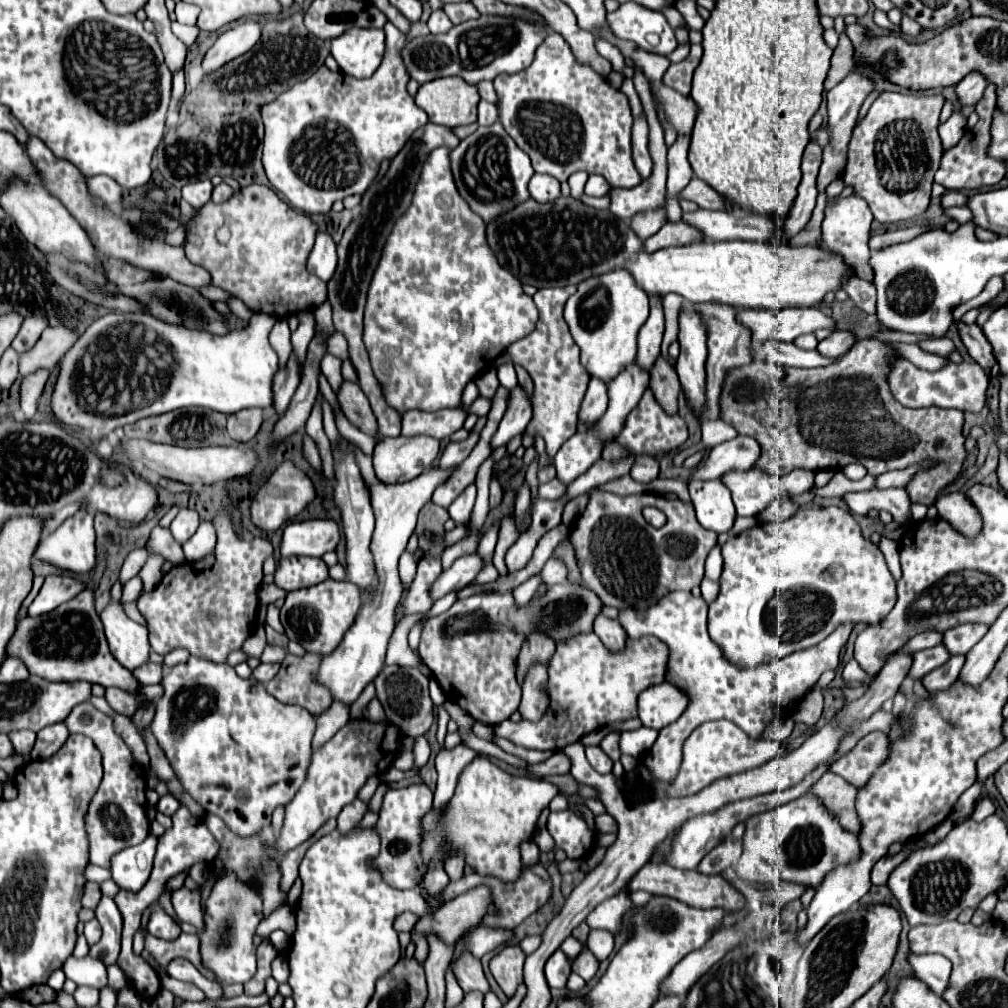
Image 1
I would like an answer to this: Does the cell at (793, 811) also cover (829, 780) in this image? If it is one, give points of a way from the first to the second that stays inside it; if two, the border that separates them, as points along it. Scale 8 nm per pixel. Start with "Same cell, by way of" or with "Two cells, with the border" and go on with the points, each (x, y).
Two cells, with the border (809, 793), (820, 798), (827, 811), (835, 812), (843, 829), (857, 835)

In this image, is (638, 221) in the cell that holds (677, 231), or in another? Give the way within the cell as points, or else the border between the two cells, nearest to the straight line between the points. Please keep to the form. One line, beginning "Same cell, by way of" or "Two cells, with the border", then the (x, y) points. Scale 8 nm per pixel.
Two cells, with the border (644, 242), (646, 238), (650, 238), (658, 230), (661, 230), (667, 221)

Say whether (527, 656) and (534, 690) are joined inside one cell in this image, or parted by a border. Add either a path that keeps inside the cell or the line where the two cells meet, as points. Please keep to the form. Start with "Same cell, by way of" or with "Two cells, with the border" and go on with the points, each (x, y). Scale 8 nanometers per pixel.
Two cells, with the border (520, 684), (523, 682), (526, 672), (529, 670), (529, 667), (533, 663), (542, 663), (546, 666)

